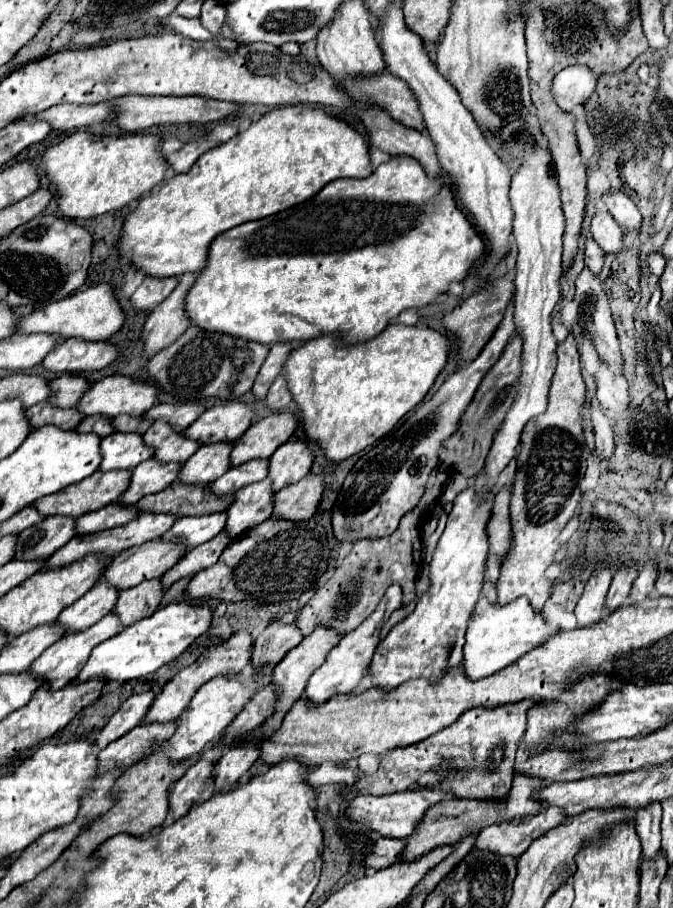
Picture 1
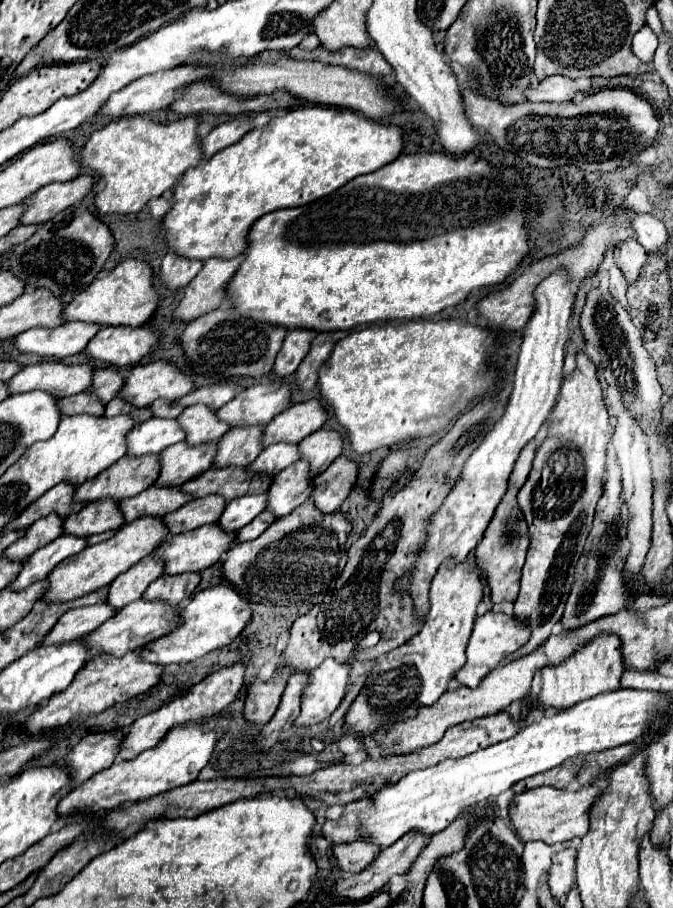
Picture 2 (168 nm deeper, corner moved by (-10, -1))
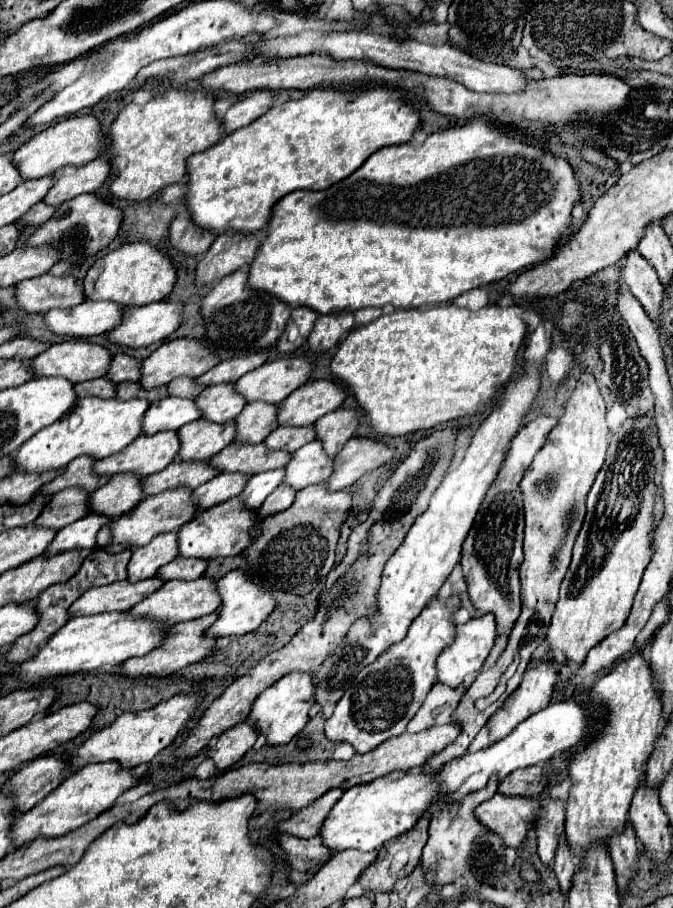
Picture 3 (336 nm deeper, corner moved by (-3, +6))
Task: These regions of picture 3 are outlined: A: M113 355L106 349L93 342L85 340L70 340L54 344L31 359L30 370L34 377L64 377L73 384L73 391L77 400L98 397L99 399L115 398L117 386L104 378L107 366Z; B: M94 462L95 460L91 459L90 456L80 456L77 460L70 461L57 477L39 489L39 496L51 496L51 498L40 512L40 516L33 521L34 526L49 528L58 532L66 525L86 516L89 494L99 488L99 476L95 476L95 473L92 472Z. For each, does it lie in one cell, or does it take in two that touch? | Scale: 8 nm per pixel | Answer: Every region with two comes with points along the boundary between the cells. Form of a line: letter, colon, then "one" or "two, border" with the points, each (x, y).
A: two, border (103, 377), (99, 376), (73, 384)
B: two, border (89, 493), (78, 487), (68, 487), (51, 496)

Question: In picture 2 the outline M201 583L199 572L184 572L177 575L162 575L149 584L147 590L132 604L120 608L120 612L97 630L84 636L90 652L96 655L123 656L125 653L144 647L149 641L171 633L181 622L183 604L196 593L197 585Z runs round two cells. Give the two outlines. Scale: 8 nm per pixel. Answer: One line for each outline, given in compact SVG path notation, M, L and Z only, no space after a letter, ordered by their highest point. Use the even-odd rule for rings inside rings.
M184 572L177 575L162 575L149 584L143 593L145 600L163 600L172 606L183 606L196 593L201 583L199 572Z
M139 598L132 604L120 608L120 612L107 622L101 624L97 630L84 636L90 652L96 655L123 656L125 653L144 647L149 641L171 633L181 622L181 611L183 606L172 606L163 600L145 600Z

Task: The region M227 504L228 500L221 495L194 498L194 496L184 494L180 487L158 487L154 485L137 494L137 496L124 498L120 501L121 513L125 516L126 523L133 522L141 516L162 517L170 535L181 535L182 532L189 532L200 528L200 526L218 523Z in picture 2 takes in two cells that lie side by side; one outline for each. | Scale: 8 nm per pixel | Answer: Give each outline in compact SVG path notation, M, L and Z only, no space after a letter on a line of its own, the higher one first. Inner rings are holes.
M150 486L147 490L120 501L125 522L133 522L141 516L162 517L181 508L194 496L186 495L180 487Z
M221 495L194 498L174 512L162 516L162 521L170 535L181 535L182 532L192 531L200 526L218 523L227 504L228 500Z

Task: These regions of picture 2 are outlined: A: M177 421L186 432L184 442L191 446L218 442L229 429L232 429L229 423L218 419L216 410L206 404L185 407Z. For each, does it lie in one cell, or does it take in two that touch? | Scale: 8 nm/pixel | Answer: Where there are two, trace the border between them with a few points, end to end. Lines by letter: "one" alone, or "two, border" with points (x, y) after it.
A: one

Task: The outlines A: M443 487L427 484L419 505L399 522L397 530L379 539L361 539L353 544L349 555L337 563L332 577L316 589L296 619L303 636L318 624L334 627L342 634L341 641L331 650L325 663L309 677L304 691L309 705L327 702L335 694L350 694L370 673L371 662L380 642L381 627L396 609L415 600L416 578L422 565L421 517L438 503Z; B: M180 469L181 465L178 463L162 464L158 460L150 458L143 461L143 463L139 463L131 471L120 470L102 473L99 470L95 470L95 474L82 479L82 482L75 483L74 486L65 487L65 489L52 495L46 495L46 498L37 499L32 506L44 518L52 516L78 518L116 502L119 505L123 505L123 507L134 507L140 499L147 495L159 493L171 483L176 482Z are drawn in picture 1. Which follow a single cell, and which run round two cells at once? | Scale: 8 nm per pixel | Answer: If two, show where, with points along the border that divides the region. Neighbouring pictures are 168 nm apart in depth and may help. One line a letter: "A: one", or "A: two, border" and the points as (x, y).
A: two, border (403, 605), (400, 586), (392, 584), (372, 612), (353, 630), (342, 636)
B: two, border (131, 471), (127, 486), (118, 496), (118, 501)

